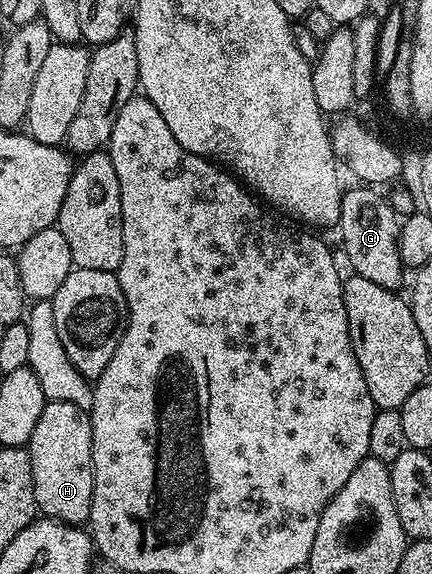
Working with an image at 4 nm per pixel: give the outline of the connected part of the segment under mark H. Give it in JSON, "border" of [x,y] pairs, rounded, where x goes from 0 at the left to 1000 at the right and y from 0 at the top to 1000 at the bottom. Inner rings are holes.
{"border":[[[104,699],[97,725],[88,725],[88,739],[79,739],[60,782],[74,810],[86,890],[127,909],[192,918],[208,899],[218,857],[213,730],[206,716],[162,700]]]}

